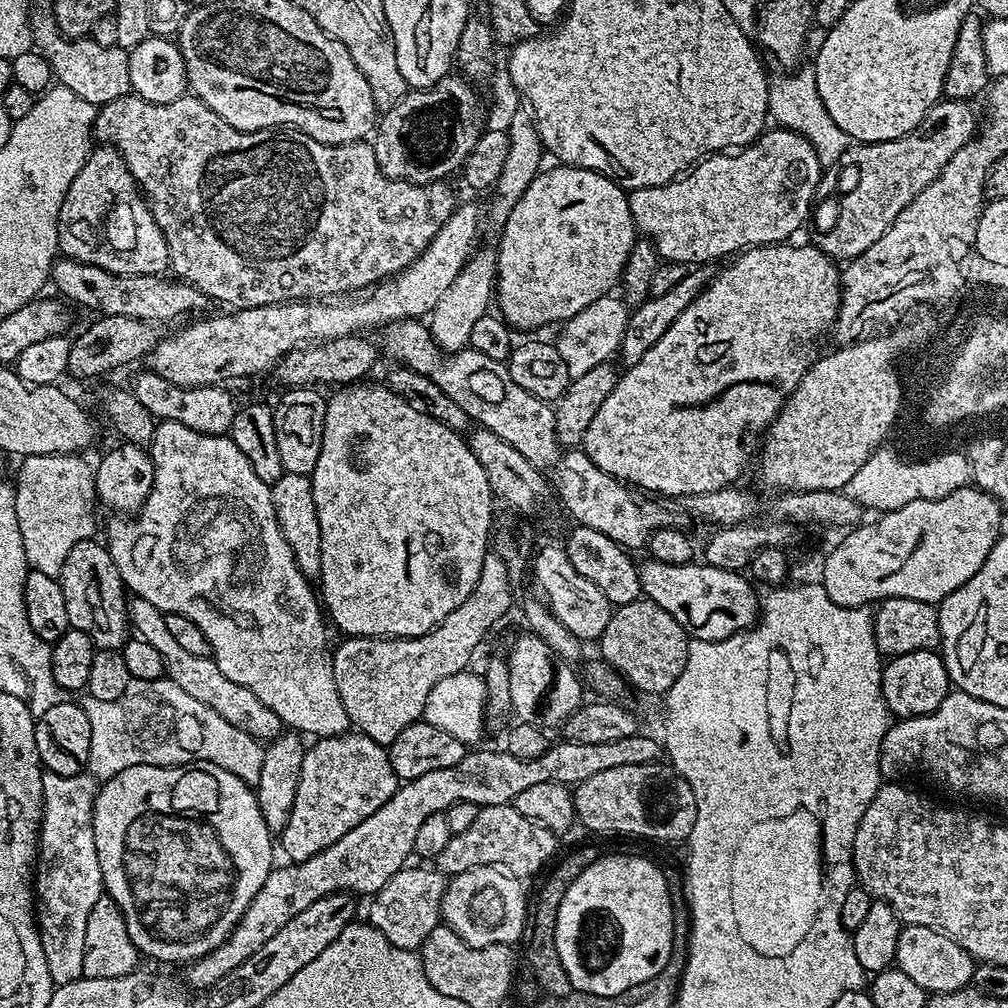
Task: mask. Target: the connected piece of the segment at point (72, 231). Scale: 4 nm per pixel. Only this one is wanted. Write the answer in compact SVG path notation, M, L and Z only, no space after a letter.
M111 146L93 149L87 162L67 190L59 212L59 251L67 259L86 262L119 276L154 276L169 271L168 247L162 230L156 225L136 179L130 174L119 151Z

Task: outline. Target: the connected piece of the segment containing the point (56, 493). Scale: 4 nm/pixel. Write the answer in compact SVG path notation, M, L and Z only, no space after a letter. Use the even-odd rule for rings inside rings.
M77 453L28 455L19 461L14 479L15 513L28 567L33 572L59 577L62 562L74 546L95 535L96 474L93 463L84 458Z

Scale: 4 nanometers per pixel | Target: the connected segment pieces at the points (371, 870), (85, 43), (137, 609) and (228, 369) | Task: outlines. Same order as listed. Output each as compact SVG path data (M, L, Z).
M643 734L630 738L618 738L618 742L574 742L567 738L561 739L561 741L561 744L553 743L544 754L529 760L519 760L505 750L499 750L499 752L468 750L465 751L462 762L458 762L455 766L445 766L442 770L430 770L430 774L422 774L422 778L414 778L401 783L393 796L381 808L374 810L374 814L370 814L370 818L366 818L366 822L358 822L358 826L354 826L354 830L350 830L350 834L346 834L338 842L334 842L334 846L326 846L326 850L314 854L308 860L285 863L285 868L273 867L262 890L250 902L246 914L242 914L236 929L224 939L222 946L218 946L202 959L192 961L183 969L185 982L192 988L200 988L196 990L211 988L222 978L226 978L226 974L230 974L230 970L242 966L242 962L246 962L246 958L258 954L258 950L262 950L262 946L266 946L266 942L270 942L270 938L274 938L274 934L278 934L278 930L282 930L282 926L286 926L286 922L290 922L290 918L302 914L302 910L306 910L306 906L314 906L314 902L318 902L318 898L326 898L335 892L349 894L381 892L386 886L386 882L390 882L390 878L394 878L394 874L398 874L400 869L409 863L408 856L413 855L414 837L422 827L422 822L426 822L426 818L430 818L430 814L444 812L449 806L458 802L474 802L481 806L512 804L518 798L518 794L522 794L522 790L527 790L529 786L538 786L541 782L575 786L586 782L586 778L594 778L594 774L600 773L601 770L611 770L613 766L654 764L662 756L661 741L657 737L655 740L654 737L643 736Z
M45 14L35 20L36 17L30 24L30 28L36 31L35 47L48 59L53 77L63 87L74 90L78 98L86 98L86 102L97 106L114 102L114 98L122 98L132 92L128 52L125 49L119 46L98 46L98 42L90 38L69 40L68 37L60 35L56 28L56 19L51 14Z
M129 599L128 602L128 622L134 629L135 635L141 640L150 642L158 654L162 654L164 663L164 676L174 682L174 686L186 690L190 698L198 698L198 702L206 702L222 718L226 718L234 726L244 728L261 742L271 742L280 735L282 725L278 714L270 710L270 706L262 706L262 702L251 690L246 690L246 686L238 686L238 682L230 682L222 670L218 670L216 661L211 655L199 656L190 654L182 645L170 635L170 630L166 630L164 621L165 613L158 610L158 606L150 606L150 602L145 600Z
M461 203L419 258L410 262L410 266L406 266L396 275L373 284L367 294L345 294L331 302L294 300L287 304L232 310L227 313L229 316L212 316L209 320L200 320L197 324L174 333L173 336L165 335L161 338L152 353L146 357L147 367L181 388L220 386L228 382L224 380L240 380L243 376L256 376L259 372L271 373L284 356L296 348L326 340L337 340L343 336L355 336L368 330L364 328L379 329L395 320L427 317L434 310L434 306L438 306L442 294L446 294L449 289L450 282L458 278L458 274L481 243L480 224L482 228L481 209L479 212L472 204Z

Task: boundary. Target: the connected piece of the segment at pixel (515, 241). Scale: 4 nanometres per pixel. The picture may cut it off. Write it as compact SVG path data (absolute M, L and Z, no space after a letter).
M567 166L555 167L545 167L533 178L530 186L526 186L526 194L522 194L522 198L518 198L514 210L510 210L510 218L506 218L504 227L499 229L498 232L500 244L498 243L498 251L496 253L496 290L494 300L498 308L500 304L500 309L498 309L499 315L508 324L508 327L513 330L521 328L522 331L528 332L531 328L544 328L547 324L563 325L565 320L574 318L574 314L586 310L586 306L590 306L590 302L598 302L598 298L609 295L615 289L612 287L615 284L617 287L621 283L624 267L638 239L636 223L630 214L630 206L628 205L628 192L617 181L610 179L608 176L598 174L594 170L569 168Z

